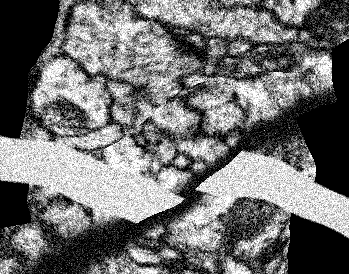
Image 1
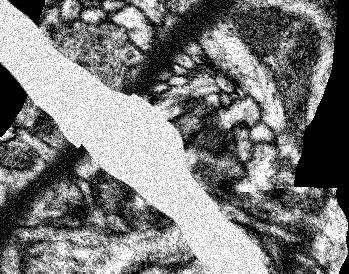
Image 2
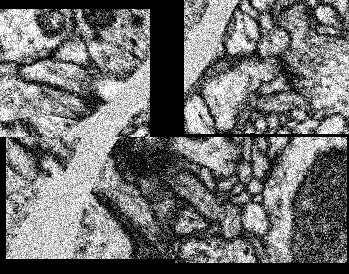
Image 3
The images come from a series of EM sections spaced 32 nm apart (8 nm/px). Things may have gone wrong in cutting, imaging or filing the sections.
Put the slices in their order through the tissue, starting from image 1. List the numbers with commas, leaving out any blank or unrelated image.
1, 2, 3

